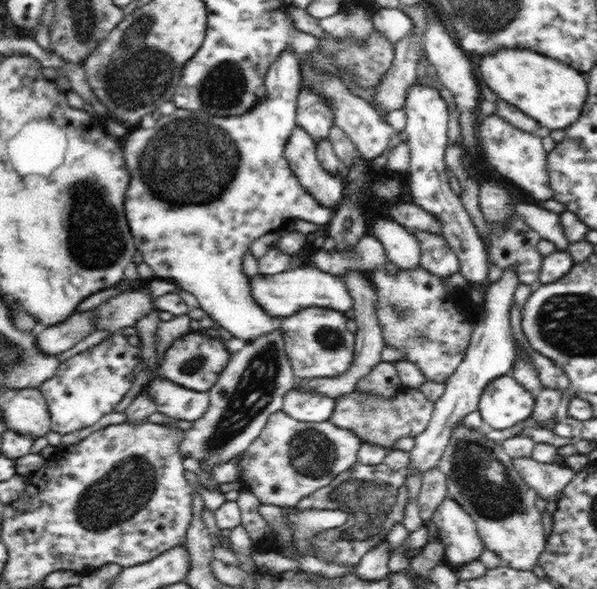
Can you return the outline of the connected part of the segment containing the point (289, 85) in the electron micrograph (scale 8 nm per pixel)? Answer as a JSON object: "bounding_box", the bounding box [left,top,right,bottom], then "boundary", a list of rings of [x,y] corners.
{"bounding_box":[120,48,334,342],"boundary":[[[285,48],[268,68],[266,95],[259,99],[256,107],[241,116],[214,118],[202,112],[176,109],[172,114],[164,114],[154,127],[132,127],[120,140],[129,176],[124,212],[143,261],[152,268],[155,278],[196,296],[206,314],[234,338],[244,342],[268,334],[275,326],[272,317],[255,301],[250,276],[242,271],[242,261],[250,244],[295,220],[323,226],[332,220],[334,208],[324,206],[310,191],[304,190],[284,158],[284,144],[296,126],[296,104],[301,89],[300,63],[300,56],[292,48]]]}

